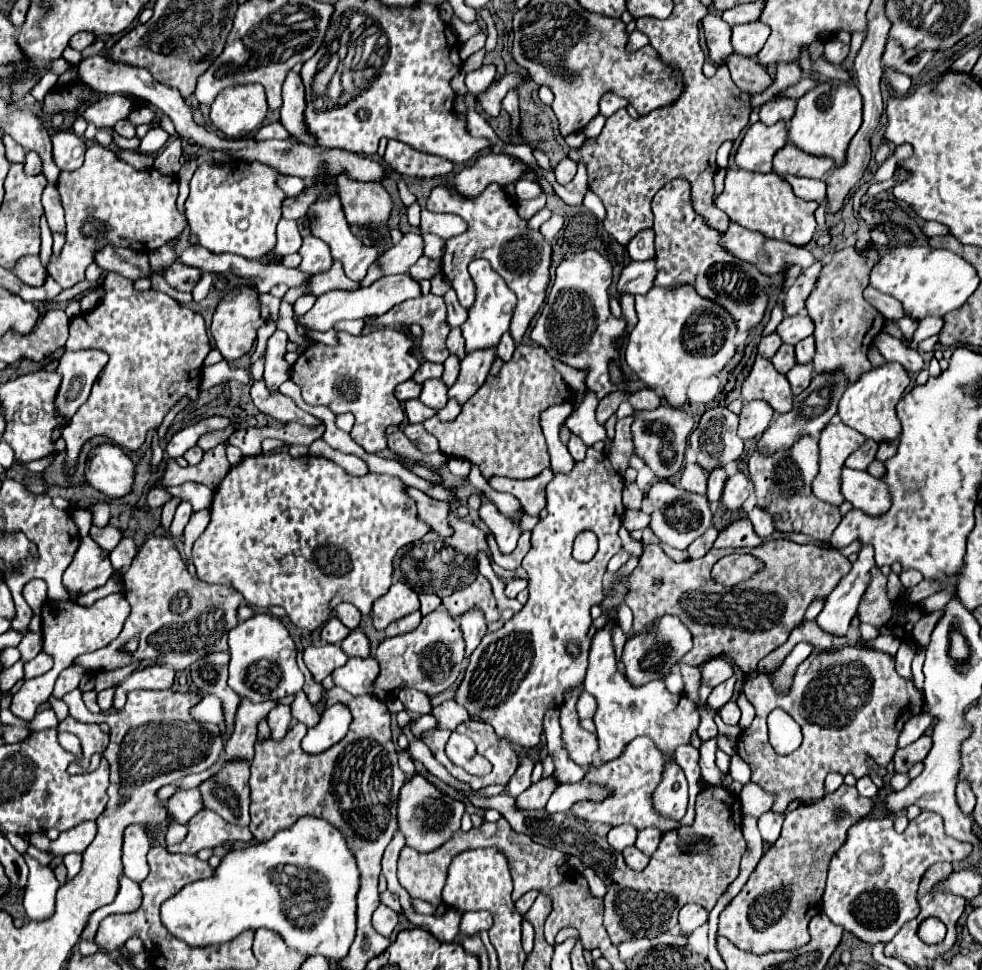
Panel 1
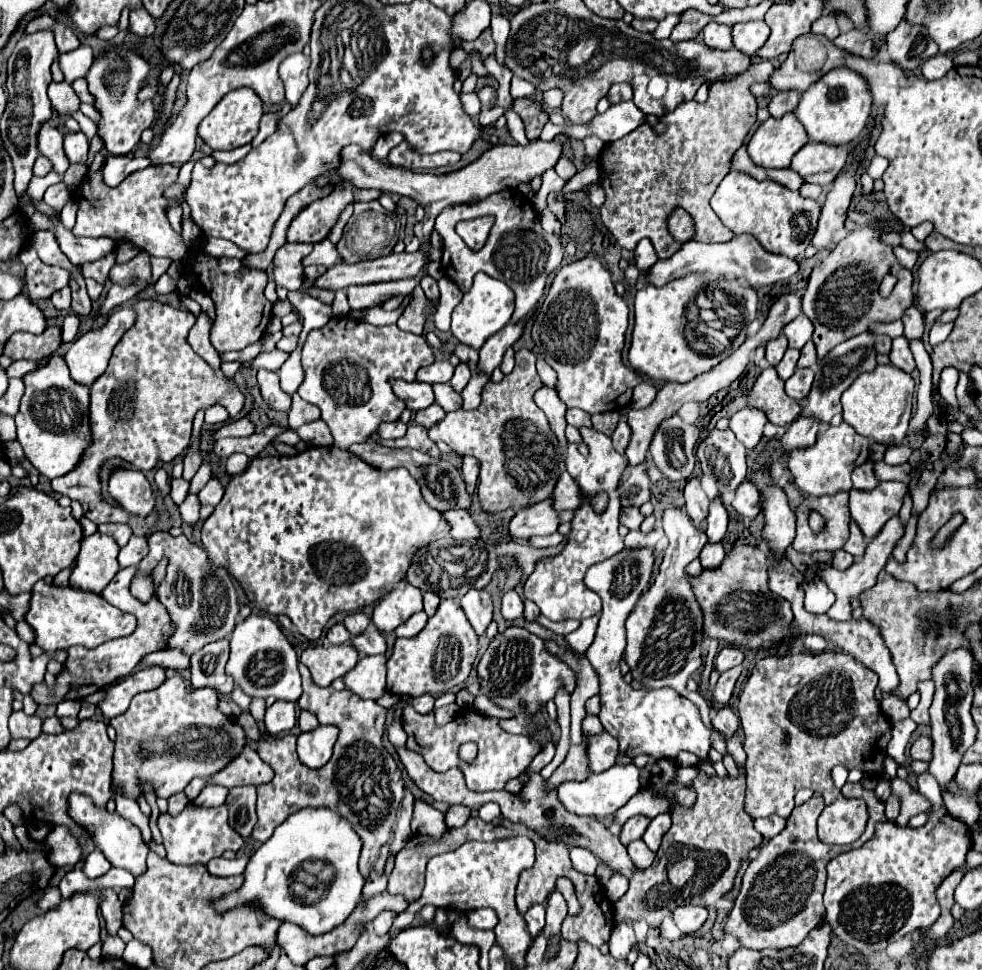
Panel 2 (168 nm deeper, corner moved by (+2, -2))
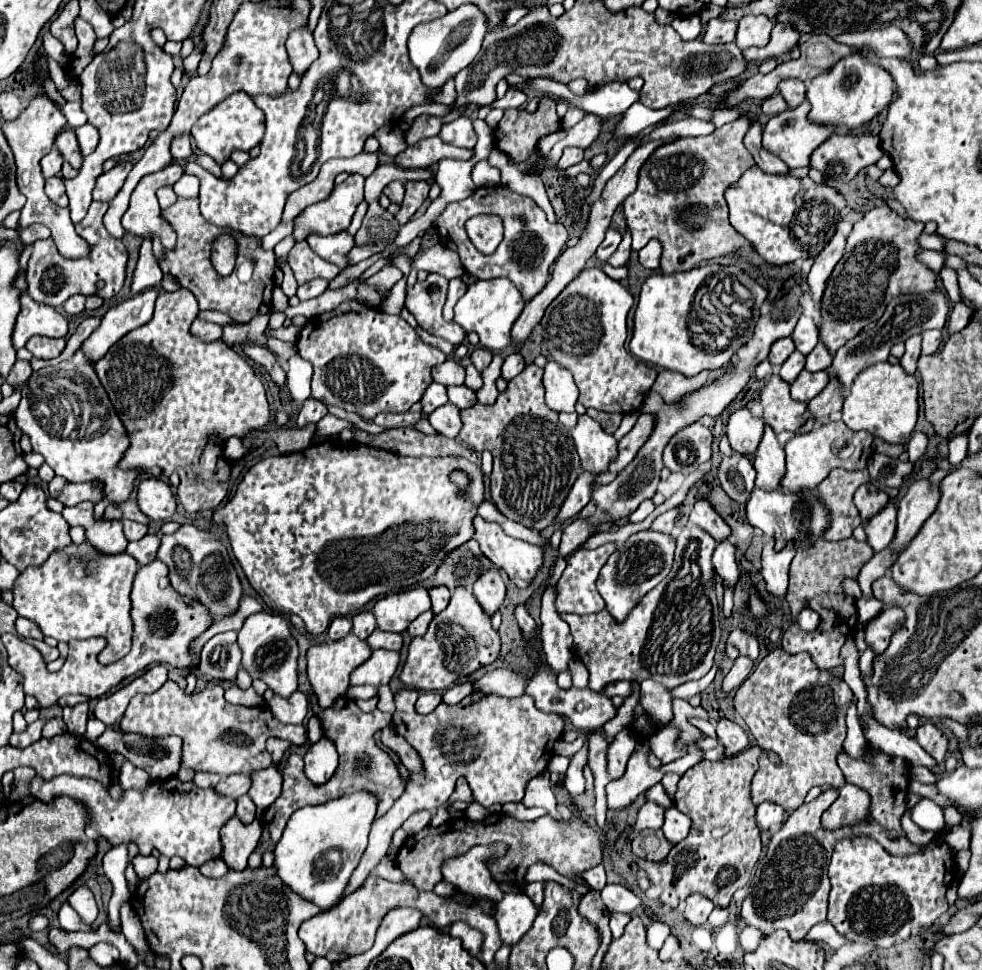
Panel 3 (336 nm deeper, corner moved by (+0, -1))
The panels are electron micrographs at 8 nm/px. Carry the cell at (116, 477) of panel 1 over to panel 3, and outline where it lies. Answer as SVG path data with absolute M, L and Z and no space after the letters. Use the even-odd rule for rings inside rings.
M145 478L137 486L139 510L151 520L167 520L173 516L177 500L163 480Z

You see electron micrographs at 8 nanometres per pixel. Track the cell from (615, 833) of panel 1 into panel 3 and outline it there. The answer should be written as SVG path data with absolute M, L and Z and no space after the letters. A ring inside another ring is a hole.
M647 802L641 806L639 814L637 814L637 822L635 822L635 832L641 832L641 830L657 830L661 828L663 824L663 814L665 814L665 808L653 804L653 802Z

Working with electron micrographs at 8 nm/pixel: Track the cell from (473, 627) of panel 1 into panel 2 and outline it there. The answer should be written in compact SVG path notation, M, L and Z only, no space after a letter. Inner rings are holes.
M471 589L467 595L463 595L461 607L463 607L469 623L475 627L475 633L483 635L493 617L491 595L485 589Z

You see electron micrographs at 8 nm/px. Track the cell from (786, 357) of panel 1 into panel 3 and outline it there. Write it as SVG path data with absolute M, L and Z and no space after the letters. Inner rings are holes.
M795 350L795 352L783 362L783 366L781 366L781 370L779 370L779 376L781 376L785 382L793 382L803 368L805 368L805 356Z

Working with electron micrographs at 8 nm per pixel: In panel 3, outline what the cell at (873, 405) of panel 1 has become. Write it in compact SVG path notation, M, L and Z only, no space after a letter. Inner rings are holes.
M873 364L863 370L849 388L849 394L843 400L843 422L855 432L865 430L877 438L883 438L889 444L905 444L911 438L917 422L917 396L917 378L905 374L899 364Z

